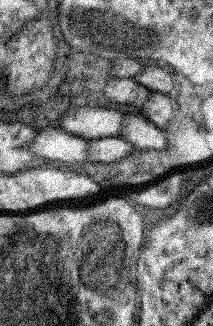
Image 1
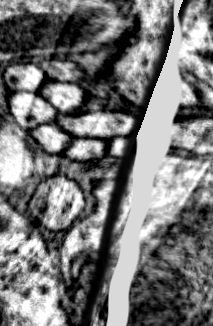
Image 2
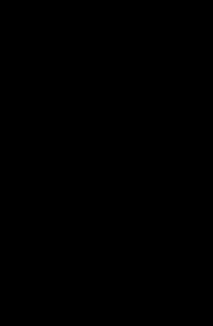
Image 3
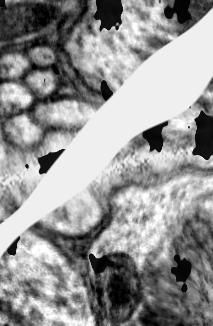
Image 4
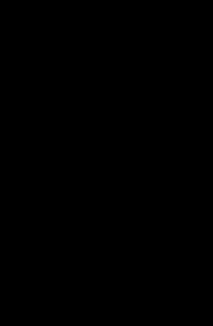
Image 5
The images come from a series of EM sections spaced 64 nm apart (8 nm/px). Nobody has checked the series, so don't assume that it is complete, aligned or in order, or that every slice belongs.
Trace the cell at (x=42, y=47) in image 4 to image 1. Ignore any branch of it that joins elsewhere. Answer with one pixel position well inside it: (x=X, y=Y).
(x=124, y=68)

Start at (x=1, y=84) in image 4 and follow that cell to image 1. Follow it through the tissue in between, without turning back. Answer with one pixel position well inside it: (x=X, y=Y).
(x=156, y=110)

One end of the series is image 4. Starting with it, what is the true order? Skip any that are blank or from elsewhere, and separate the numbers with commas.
4, 2, 1

